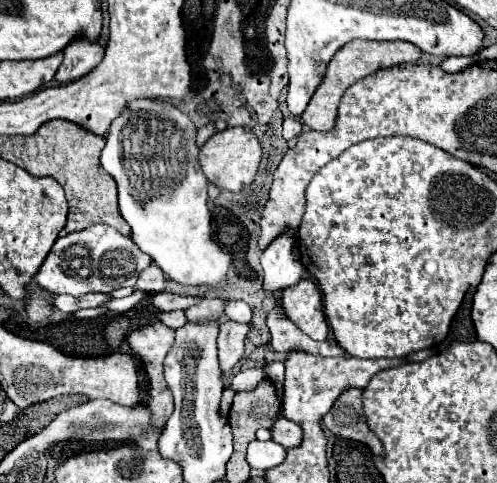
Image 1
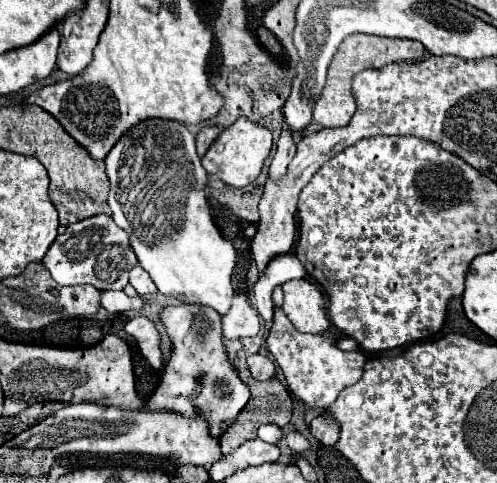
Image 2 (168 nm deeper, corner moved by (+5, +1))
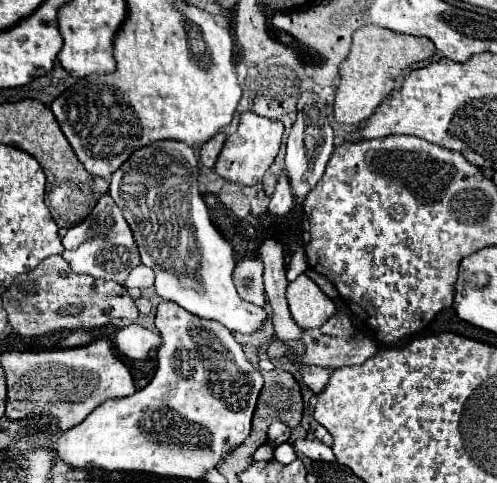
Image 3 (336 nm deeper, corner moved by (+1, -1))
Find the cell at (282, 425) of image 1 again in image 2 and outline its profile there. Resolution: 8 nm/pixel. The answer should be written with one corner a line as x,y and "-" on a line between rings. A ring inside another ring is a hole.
288,431
286,443
288,443
288,447
290,447
294,453
306,453
306,451
312,449
312,443
310,443
302,433
298,433
298,431

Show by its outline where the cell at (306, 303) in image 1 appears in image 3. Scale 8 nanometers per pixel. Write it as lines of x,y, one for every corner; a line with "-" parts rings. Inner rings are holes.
304,273
288,283
288,305
292,319
302,329
322,327
336,311
332,299
326,297

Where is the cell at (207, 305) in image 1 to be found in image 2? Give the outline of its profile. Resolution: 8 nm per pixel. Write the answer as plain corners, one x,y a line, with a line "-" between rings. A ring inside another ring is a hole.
178,305
160,311
160,323
172,341
170,359
164,365
158,387
144,401
148,411
176,411
186,417
204,415
210,437
222,437
234,423
234,417
250,399
248,383
244,383
228,359
220,315
204,305

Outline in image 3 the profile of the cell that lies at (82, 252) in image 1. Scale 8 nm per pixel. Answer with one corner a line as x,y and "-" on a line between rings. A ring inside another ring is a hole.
104,195
82,223
68,229
66,237
62,239
62,245
64,245
62,257
66,259
70,269
74,273
90,275
94,279
104,279
104,281
126,279
128,273
140,265
140,255
132,239
132,231
124,221
122,211
110,199
110,195

